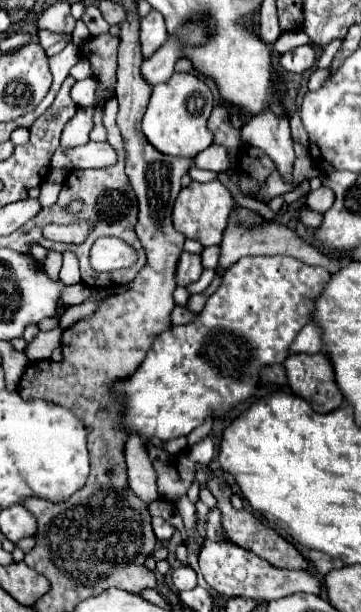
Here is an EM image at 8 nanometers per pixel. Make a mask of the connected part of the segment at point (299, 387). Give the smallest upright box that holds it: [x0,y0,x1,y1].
[283,353,343,413]

